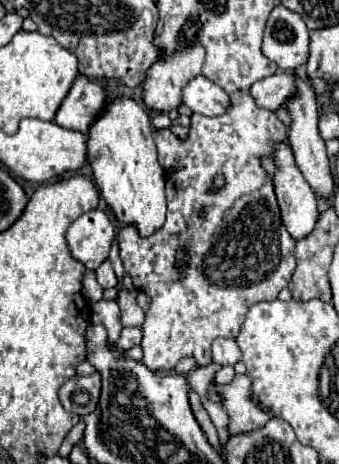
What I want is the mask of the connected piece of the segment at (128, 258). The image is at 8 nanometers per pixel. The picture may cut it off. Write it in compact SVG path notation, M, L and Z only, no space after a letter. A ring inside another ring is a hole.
M248 92L230 94L230 106L224 114L208 118L202 114L190 116L190 136L188 140L178 140L172 132L156 130L156 146L160 164L164 168L176 166L178 172L166 178L166 200L168 200L168 218L166 224L152 236L140 238L132 226L124 226L118 232L120 260L126 274L132 276L134 286L142 288L150 296L150 310L142 324L142 362L152 370L174 370L180 358L192 356L196 366L208 366L212 362L210 344L214 338L236 338L240 326L246 318L250 306L258 302L276 300L278 292L288 286L294 272L294 240L286 232L278 202L274 196L272 178L260 166L262 156L272 156L276 142L286 138L286 126L276 118L276 114L258 108L254 98ZM224 174L226 186L218 192L208 192L212 178ZM206 208L206 218L200 218L198 212ZM182 250L190 250L190 266L186 276L180 278L176 264L182 262Z

